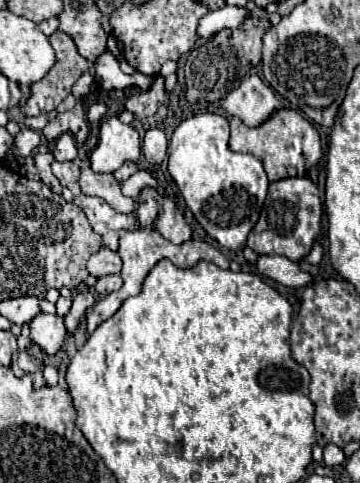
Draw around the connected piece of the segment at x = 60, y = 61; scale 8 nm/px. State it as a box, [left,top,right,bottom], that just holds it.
[22,31,90,115]

